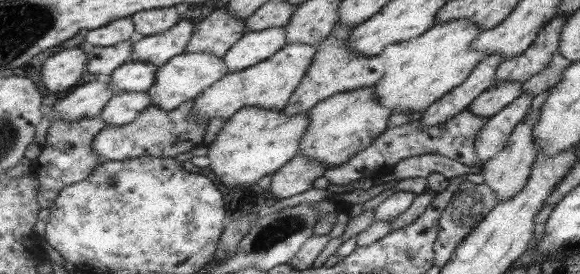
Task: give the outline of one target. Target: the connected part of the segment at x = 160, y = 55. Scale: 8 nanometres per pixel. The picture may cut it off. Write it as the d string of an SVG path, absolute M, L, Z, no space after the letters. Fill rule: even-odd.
M182 18L176 26L166 32L152 36L134 37L130 61L152 62L161 67L175 56L185 53L186 47L193 40L195 24Z

